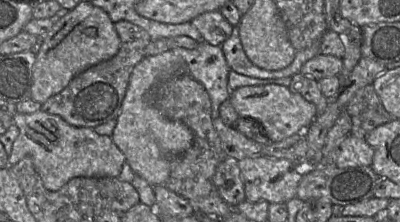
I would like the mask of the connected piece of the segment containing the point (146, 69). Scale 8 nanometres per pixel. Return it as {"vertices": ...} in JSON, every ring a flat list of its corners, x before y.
{"vertices":[[171,50,144,57,131,73,121,111,111,135,132,171,153,186,166,185,170,175,170,160,191,147,193,133,185,123,165,117,151,103,151,89,162,79,185,73,185,61]]}

